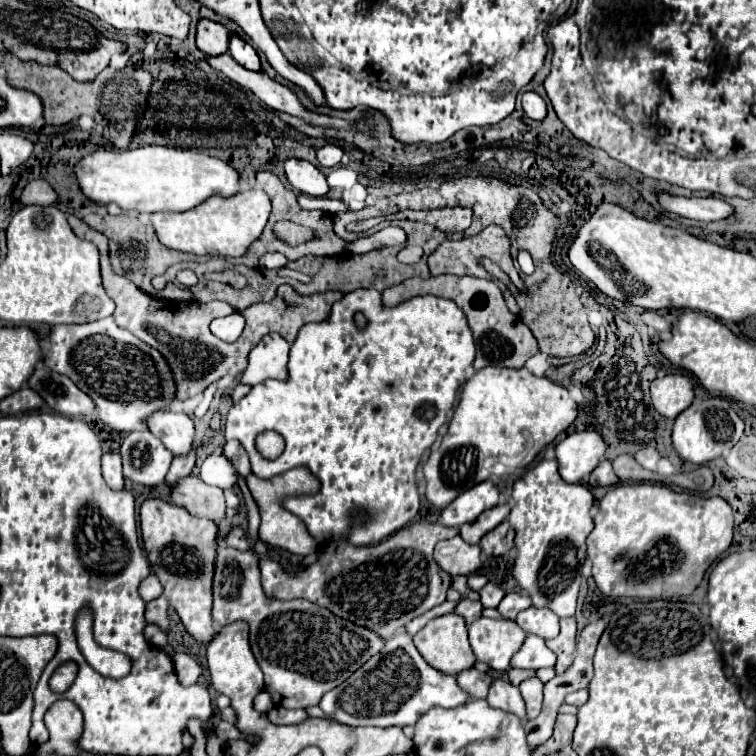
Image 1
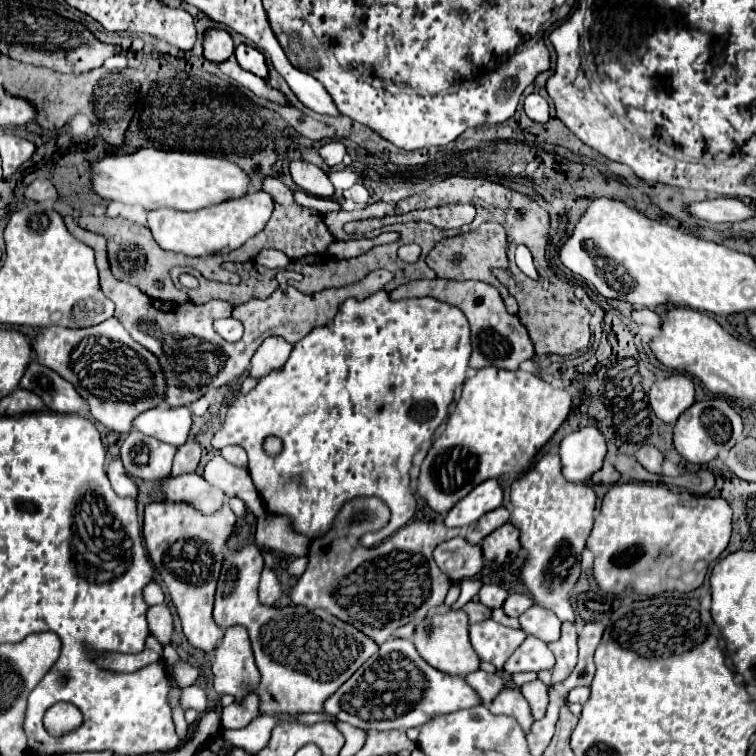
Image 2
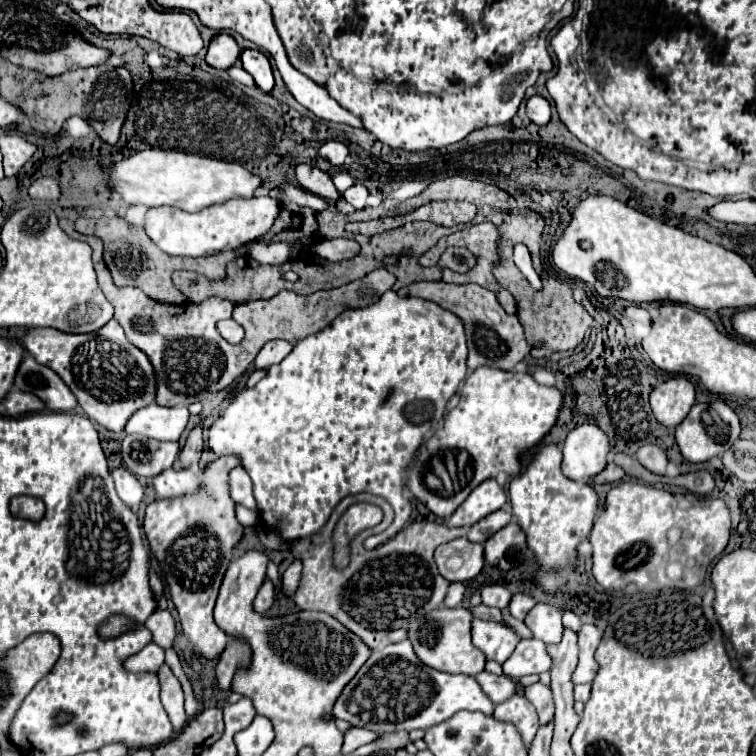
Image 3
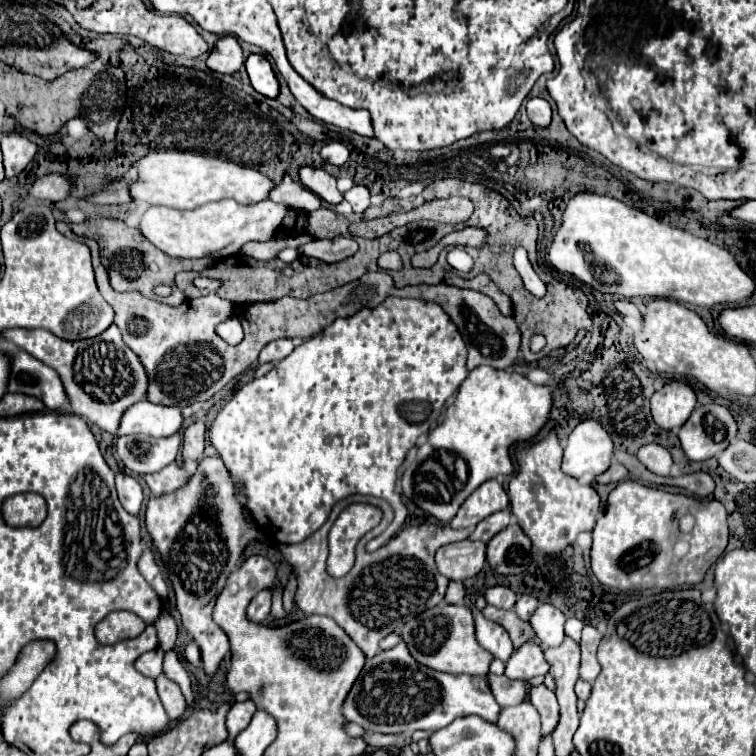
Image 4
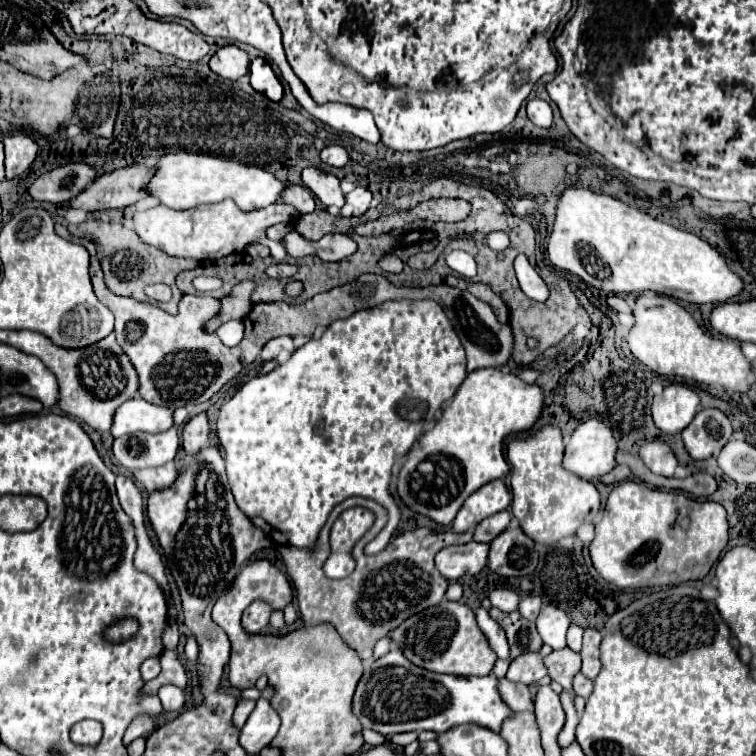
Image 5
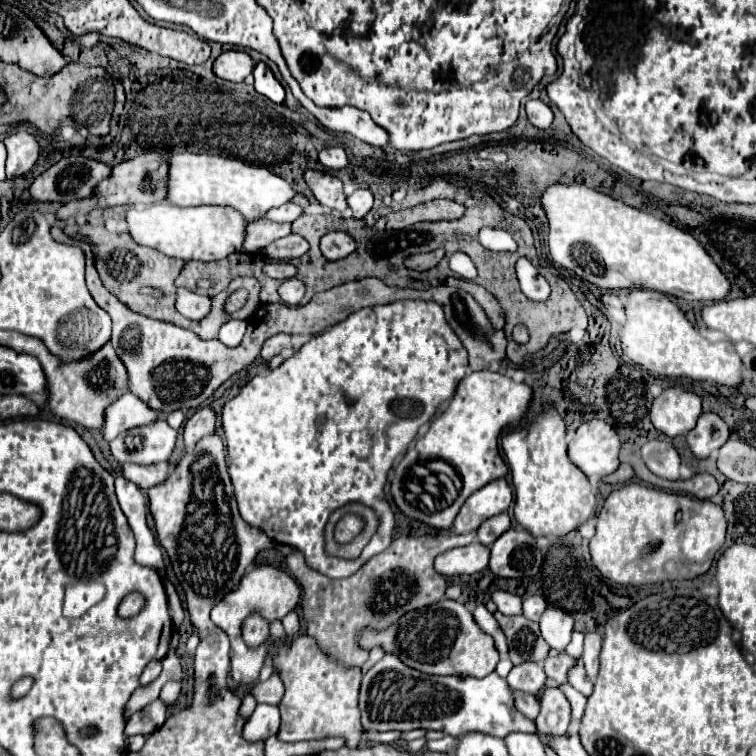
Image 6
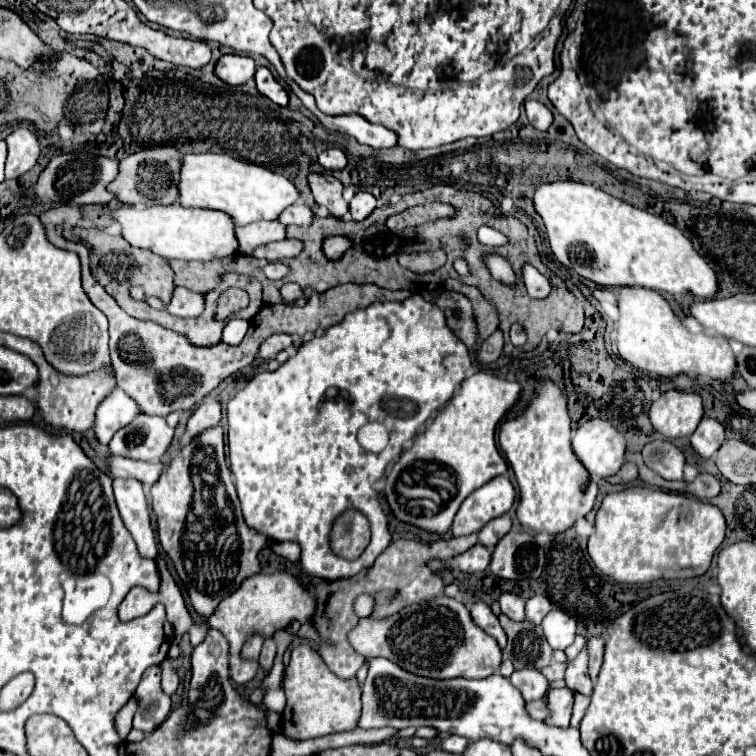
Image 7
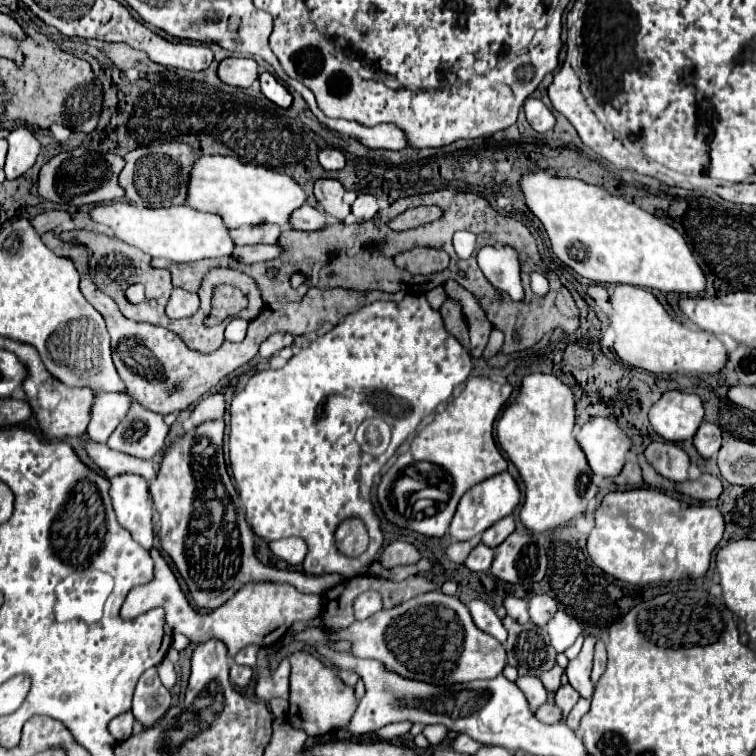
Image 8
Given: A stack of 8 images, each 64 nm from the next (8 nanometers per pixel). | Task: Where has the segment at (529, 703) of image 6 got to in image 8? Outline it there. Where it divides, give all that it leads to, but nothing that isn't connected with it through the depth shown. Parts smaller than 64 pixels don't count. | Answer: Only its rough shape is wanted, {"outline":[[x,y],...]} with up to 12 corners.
{"outline":[[550,698],[536,718],[544,724],[558,724],[562,710]]}

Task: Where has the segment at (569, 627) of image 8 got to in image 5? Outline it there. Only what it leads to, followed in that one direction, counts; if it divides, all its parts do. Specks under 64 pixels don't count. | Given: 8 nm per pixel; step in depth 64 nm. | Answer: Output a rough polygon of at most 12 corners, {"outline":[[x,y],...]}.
{"outline":[[548,604],[536,620],[538,632],[554,650],[566,646],[570,618]]}

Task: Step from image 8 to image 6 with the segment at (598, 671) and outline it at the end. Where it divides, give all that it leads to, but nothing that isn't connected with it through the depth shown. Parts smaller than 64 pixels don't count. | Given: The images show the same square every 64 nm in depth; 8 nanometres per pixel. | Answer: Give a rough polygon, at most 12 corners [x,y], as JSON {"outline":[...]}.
{"outline":[[586,634],[582,660],[590,680],[596,680],[602,636]]}

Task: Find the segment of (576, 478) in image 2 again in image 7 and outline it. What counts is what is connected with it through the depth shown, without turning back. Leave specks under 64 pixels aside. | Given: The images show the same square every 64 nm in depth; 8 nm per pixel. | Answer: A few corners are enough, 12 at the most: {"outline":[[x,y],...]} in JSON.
{"outline":[[608,420],[576,430],[572,448],[592,476],[624,464],[626,438]]}

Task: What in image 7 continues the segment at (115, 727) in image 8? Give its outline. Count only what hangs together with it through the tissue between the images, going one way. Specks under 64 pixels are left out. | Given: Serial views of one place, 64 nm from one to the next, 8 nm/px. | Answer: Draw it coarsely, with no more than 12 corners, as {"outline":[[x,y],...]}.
{"outline":[[136,698],[116,714],[116,730],[122,740],[132,730]]}

